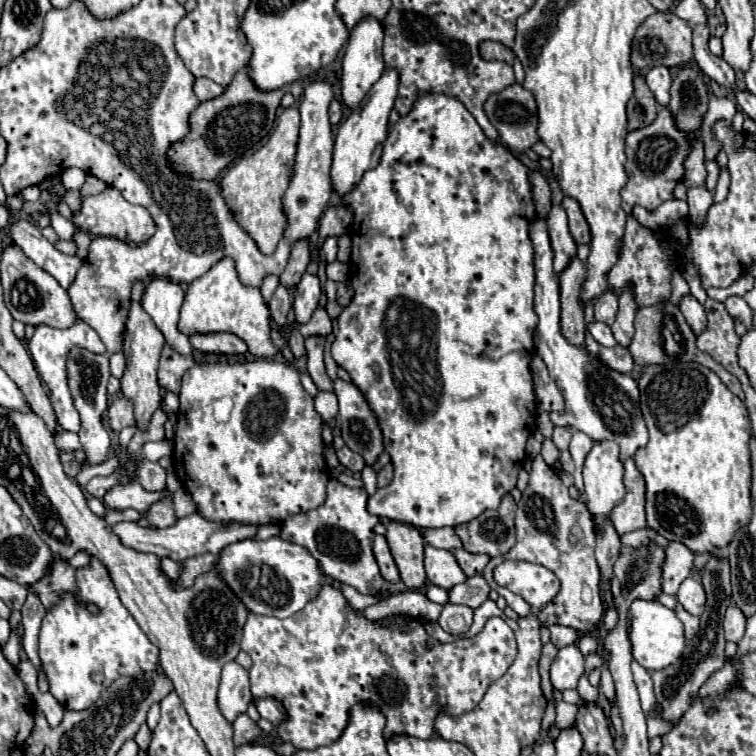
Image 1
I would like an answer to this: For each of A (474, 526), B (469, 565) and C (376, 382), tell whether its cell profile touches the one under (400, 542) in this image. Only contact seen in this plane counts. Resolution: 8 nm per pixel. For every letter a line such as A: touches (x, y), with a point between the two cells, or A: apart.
A: apart
B: apart
C: touches (405, 523)

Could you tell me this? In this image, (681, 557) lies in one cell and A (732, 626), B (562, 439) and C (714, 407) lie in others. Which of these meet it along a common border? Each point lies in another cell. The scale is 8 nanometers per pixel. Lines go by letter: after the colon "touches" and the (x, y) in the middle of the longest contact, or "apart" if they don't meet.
A: apart
B: apart
C: touches (684, 545)

